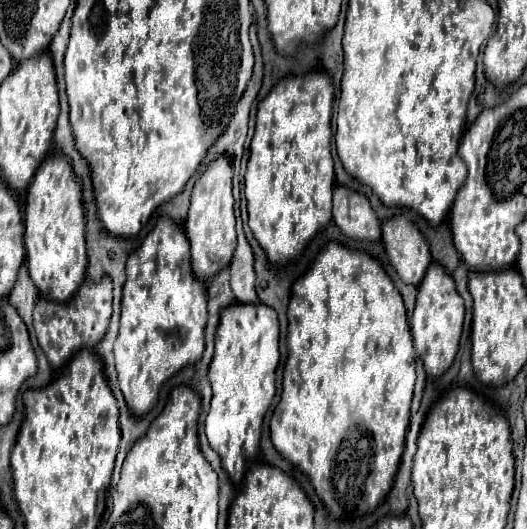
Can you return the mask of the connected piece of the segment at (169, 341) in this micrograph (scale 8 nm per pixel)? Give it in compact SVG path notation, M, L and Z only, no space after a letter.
M162 216L158 224L152 228L152 232L148 232L140 248L130 254L126 262L126 272L128 272L128 280L124 284L122 318L120 318L120 332L114 344L114 356L116 356L118 384L130 412L136 416L144 416L158 404L158 394L162 384L178 370L202 358L204 328L206 328L206 290L198 280L194 280L190 266L190 242L186 240L184 230L166 216Z

